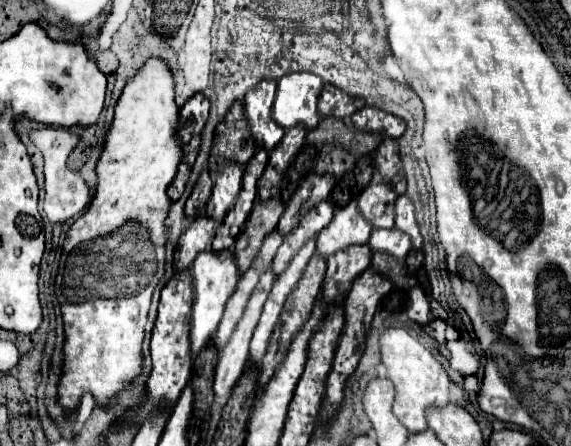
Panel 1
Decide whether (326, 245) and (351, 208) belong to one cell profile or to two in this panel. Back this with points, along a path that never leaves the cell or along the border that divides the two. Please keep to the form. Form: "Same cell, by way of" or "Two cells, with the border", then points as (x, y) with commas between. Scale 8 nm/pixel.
Same cell, by way of (338, 245), (345, 223)

